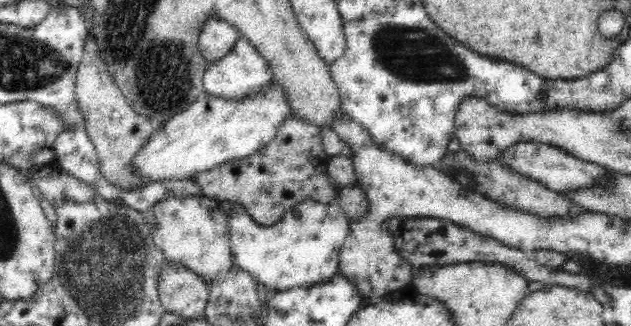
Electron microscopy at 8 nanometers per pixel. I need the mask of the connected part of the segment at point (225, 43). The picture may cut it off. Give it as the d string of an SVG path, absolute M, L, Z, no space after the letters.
M210 17L199 34L199 51L207 64L220 60L240 37L232 24L218 17Z

